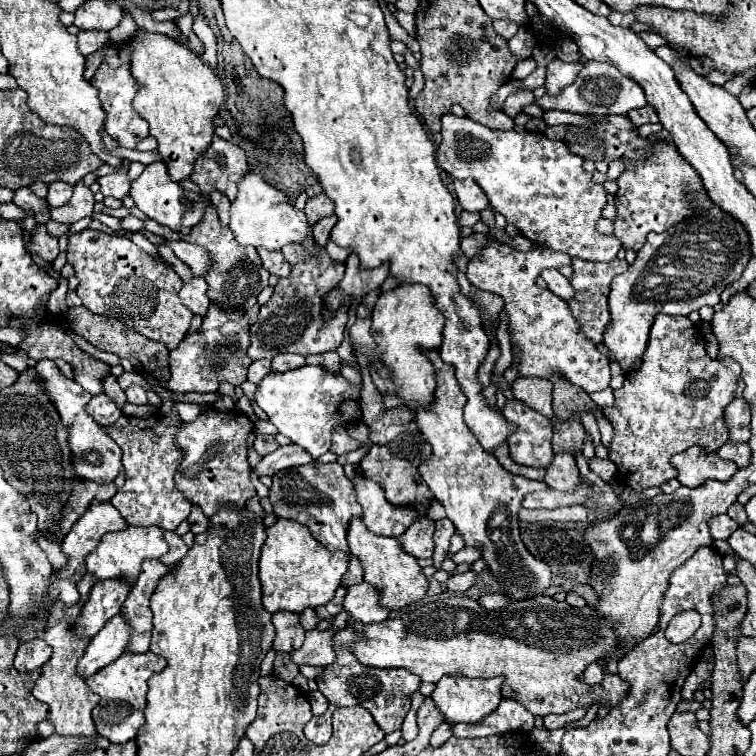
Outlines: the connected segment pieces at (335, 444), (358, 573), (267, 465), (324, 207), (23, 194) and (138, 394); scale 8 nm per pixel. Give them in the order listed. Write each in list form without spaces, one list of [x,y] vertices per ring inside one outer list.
[[[340,426],[332,435],[332,446],[331,451],[337,456],[340,456],[344,453],[357,450],[360,448],[360,445],[357,441],[353,440],[347,433],[345,427]]]
[[[354,556],[350,558],[350,564],[348,564],[348,570],[342,578],[342,586],[354,586],[354,584],[360,584],[364,578],[362,578],[362,568],[360,568],[360,560],[354,560]]]
[[[288,444],[288,446],[280,446],[276,452],[264,456],[254,470],[258,476],[272,476],[278,470],[310,464],[312,460],[314,458],[304,448],[300,448],[298,444]]]
[[[320,192],[320,194],[312,196],[312,198],[306,202],[304,212],[306,212],[306,216],[308,216],[308,222],[310,222],[310,224],[316,224],[316,222],[320,222],[322,218],[334,214],[334,202],[332,202],[324,192]]]
[[[18,188],[18,190],[14,190],[12,202],[14,202],[16,206],[22,206],[24,210],[34,210],[34,212],[46,208],[46,200],[34,196],[34,194],[30,192],[30,188]]]
[[[142,386],[126,388],[126,398],[132,404],[148,404],[148,396],[146,396],[146,390]]]

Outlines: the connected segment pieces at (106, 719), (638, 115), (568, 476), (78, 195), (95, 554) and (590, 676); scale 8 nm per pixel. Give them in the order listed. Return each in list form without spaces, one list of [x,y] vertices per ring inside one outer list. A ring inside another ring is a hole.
[[[124,652],[118,660],[104,666],[100,672],[90,676],[86,682],[88,686],[100,694],[100,704],[94,708],[92,718],[96,724],[96,732],[100,736],[106,736],[110,742],[124,744],[132,738],[136,738],[138,730],[144,726],[144,708],[146,708],[146,690],[148,690],[148,678],[152,674],[158,674],[166,668],[166,660],[162,656],[156,656],[154,652],[144,654],[132,654]]]
[[[644,106],[638,108],[634,112],[628,112],[628,118],[632,120],[634,126],[642,126],[642,124],[650,124],[650,122],[658,122],[658,114],[652,106]]]
[[[554,456],[546,470],[546,484],[560,492],[574,492],[580,486],[578,468],[574,456]]]
[[[78,180],[74,184],[74,194],[68,200],[68,204],[60,206],[60,208],[50,208],[52,220],[62,222],[62,224],[72,224],[80,218],[92,216],[92,208],[94,208],[94,194],[90,192],[88,186],[84,186],[82,180]]]
[[[128,526],[126,530],[118,530],[118,532],[106,532],[100,540],[100,544],[86,556],[86,566],[88,572],[98,578],[98,580],[106,580],[106,578],[126,578],[132,584],[136,582],[136,576],[140,574],[140,566],[142,560],[146,558],[160,558],[162,554],[168,552],[168,544],[162,538],[164,530],[156,528],[156,526]]]
[[[594,662],[594,664],[590,664],[588,668],[586,668],[586,672],[584,672],[584,682],[586,684],[600,684],[600,678],[604,676],[604,670],[602,670],[602,666],[598,664],[598,662]]]

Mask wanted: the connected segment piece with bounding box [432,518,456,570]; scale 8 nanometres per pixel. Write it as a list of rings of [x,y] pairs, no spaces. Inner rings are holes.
[[[443,518],[435,522],[435,531],[433,540],[435,543],[435,552],[433,555],[433,565],[437,570],[441,569],[441,563],[446,557],[446,552],[450,546],[450,539],[456,529],[448,518]]]

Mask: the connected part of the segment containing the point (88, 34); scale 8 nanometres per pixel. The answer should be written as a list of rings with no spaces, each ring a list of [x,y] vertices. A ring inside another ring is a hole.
[[[84,30],[78,34],[78,48],[84,56],[94,54],[96,50],[104,48],[110,42],[108,32],[96,32],[96,30]]]

